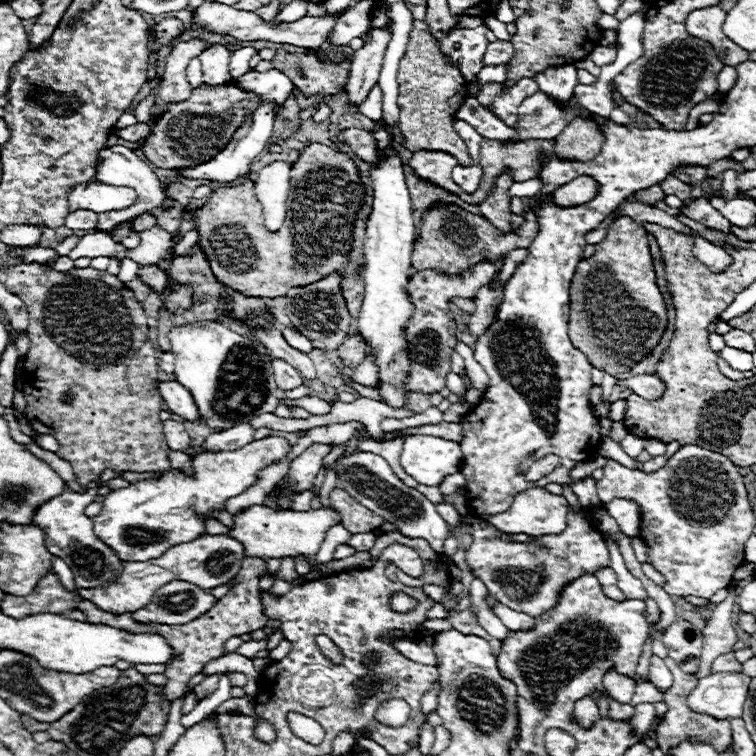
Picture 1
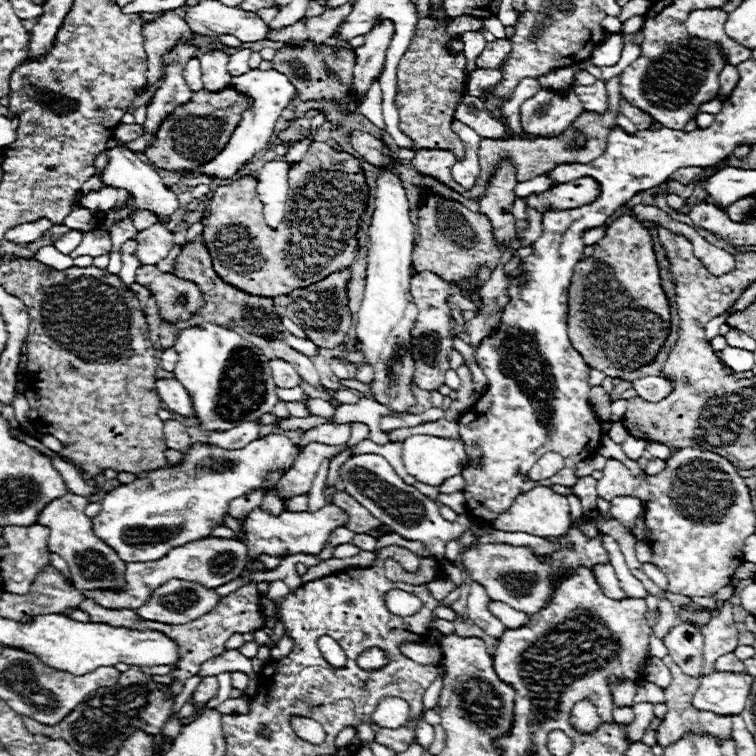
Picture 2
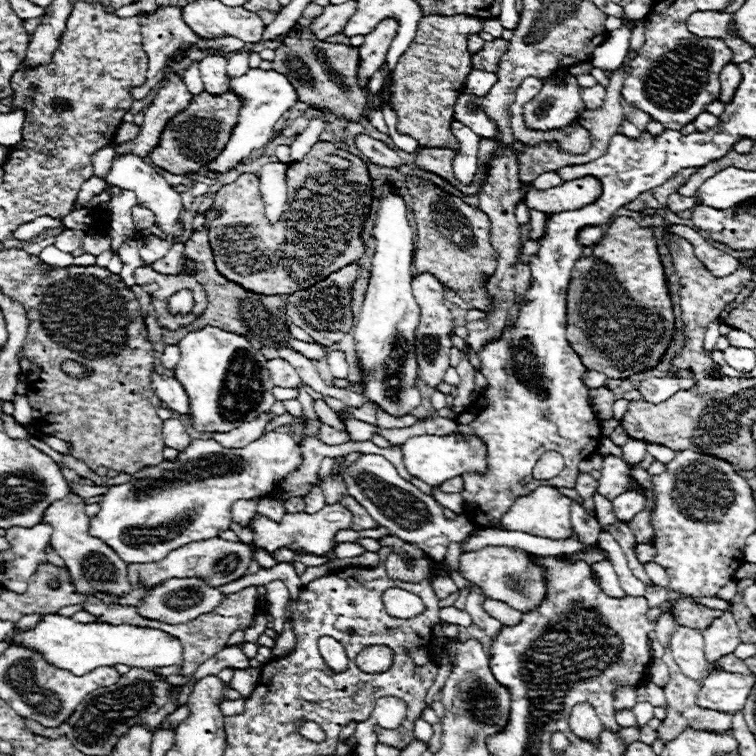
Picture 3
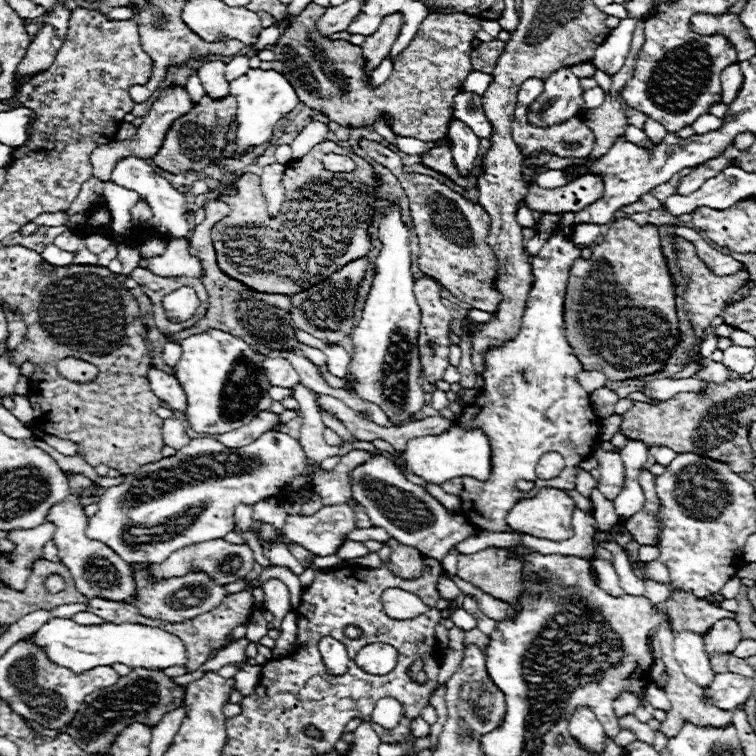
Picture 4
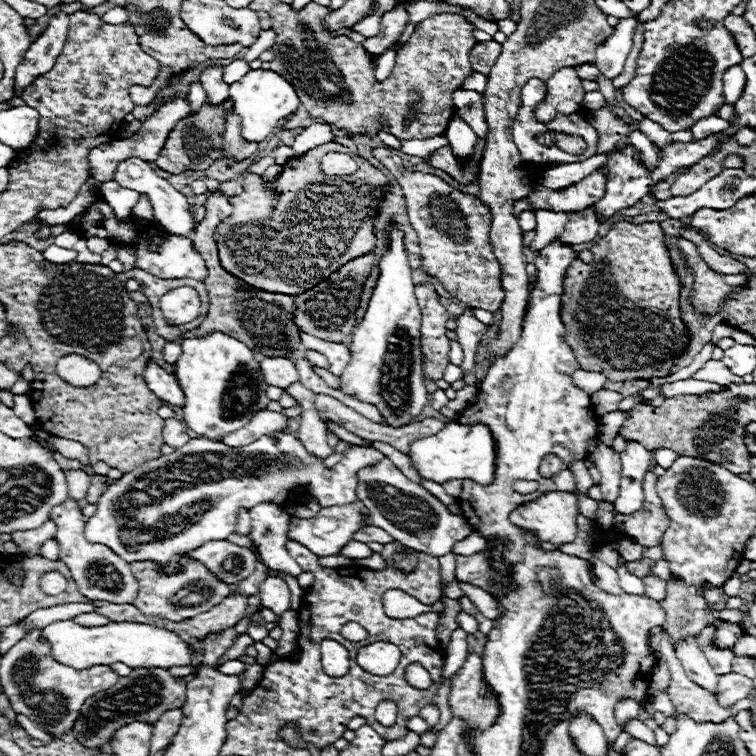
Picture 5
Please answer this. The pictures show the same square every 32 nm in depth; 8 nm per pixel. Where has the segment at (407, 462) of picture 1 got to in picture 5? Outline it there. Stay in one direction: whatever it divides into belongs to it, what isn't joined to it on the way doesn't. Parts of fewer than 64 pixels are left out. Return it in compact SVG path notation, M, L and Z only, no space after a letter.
M450 422L440 434L414 440L408 450L408 458L414 470L432 482L444 484L454 478L470 478L480 484L490 484L494 476L494 440L486 426L462 426Z

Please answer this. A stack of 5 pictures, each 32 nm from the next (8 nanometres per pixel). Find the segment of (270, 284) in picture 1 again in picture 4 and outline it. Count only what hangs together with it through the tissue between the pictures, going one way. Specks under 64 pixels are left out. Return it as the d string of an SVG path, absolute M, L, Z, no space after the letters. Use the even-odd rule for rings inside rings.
M330 140L316 144L304 158L292 160L286 166L286 200L282 214L276 220L268 218L264 212L260 178L246 172L238 178L235 194L219 194L219 199L230 206L230 214L212 226L212 242L216 262L224 274L244 282L244 286L252 290L290 296L322 282L348 262L366 256L372 248L366 228L374 214L376 178L366 160ZM330 152L350 156L356 162L356 170L348 174L328 174L322 156ZM300 188L302 196L298 200L294 190Z

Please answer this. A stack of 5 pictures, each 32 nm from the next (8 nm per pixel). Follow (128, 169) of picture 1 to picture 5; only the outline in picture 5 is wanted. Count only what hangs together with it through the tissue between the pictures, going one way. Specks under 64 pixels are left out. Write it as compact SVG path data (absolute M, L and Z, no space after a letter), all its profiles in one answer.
M126 158L122 160L116 170L114 170L114 178L112 178L116 184L124 186L124 188L130 188L130 190L136 190L138 194L146 194L152 202L152 208L154 208L154 218L152 222L156 222L156 226L160 226L160 230L168 230L168 234L184 234L184 236L190 236L190 232L194 230L196 222L192 220L192 212L188 208L188 200L182 192L174 190L164 178L156 176L154 174L154 168L140 160L140 158Z

